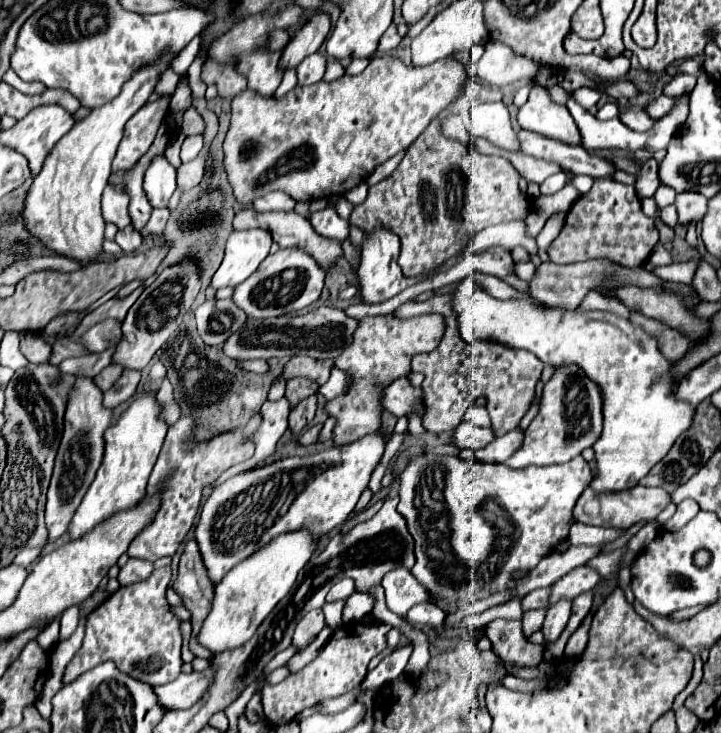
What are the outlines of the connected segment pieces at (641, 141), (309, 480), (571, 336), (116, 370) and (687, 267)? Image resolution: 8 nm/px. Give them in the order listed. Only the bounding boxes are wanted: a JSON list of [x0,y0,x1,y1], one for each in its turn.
[[628,100,688,152],[196,432,386,584],[452,278,694,494],[96,362,122,390],[652,260,698,284]]

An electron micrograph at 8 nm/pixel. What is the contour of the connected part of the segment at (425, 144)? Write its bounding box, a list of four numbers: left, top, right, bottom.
[350,104,534,276]

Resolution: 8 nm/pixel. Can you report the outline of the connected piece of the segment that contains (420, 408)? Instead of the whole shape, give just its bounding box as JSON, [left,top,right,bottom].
[380,378,424,416]

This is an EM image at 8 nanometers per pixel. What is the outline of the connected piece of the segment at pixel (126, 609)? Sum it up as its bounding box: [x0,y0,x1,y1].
[64,566,182,686]

